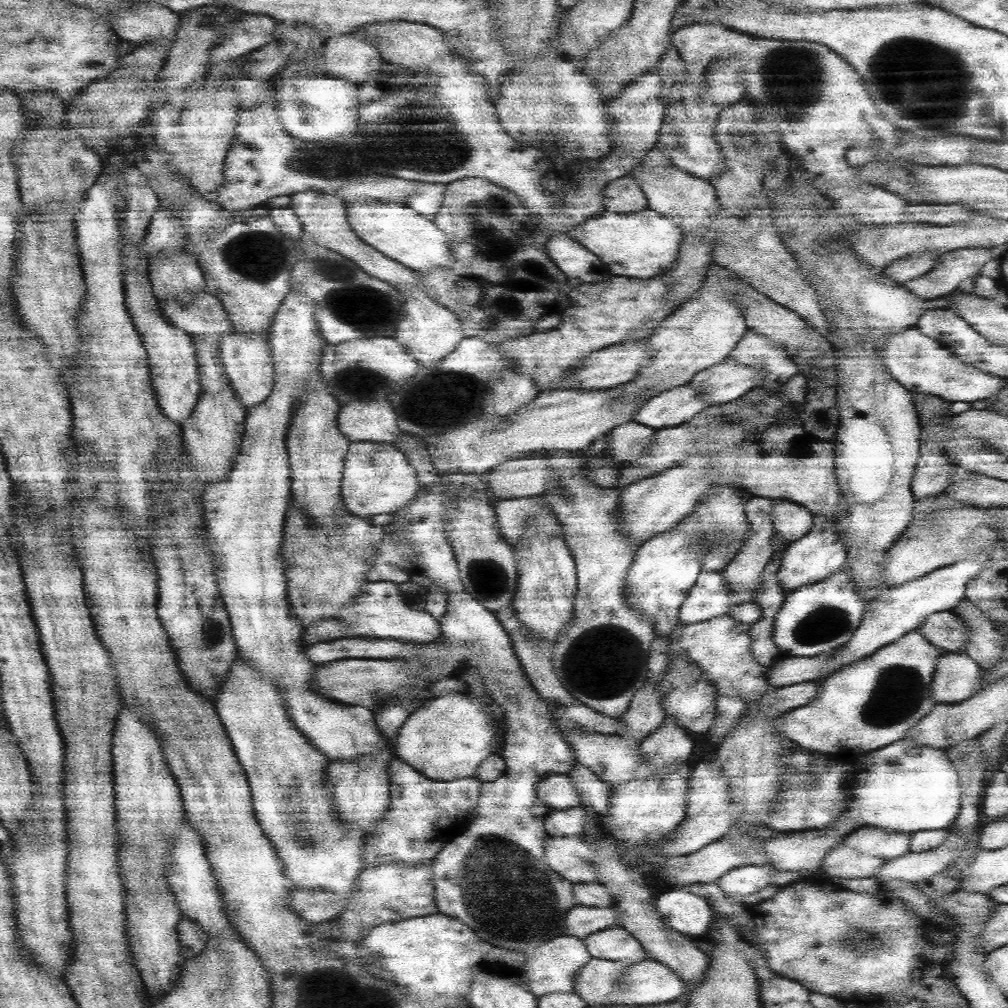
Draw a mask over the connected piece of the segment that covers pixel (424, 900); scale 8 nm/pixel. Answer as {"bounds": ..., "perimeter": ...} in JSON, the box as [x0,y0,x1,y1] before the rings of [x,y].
{"bounds":[339,863,438,930],"perimeter":[[[408,863],[386,864],[361,871],[354,880],[350,904],[339,918],[345,926],[368,930],[381,923],[425,917],[438,912],[431,883],[430,866],[410,866]]]}

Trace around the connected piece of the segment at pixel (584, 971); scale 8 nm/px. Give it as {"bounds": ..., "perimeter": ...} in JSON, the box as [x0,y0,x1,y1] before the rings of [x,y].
{"bounds":[573,957,630,1006],"perimeter":[[[593,957],[576,973],[573,991],[578,993],[588,1006],[604,1006],[605,1000],[614,993],[617,979],[630,965],[624,961]]]}

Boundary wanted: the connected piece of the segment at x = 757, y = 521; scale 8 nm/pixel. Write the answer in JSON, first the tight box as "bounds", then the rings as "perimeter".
{"bounds":[723,497,776,603],"perimeter":[[[756,497],[752,498],[746,504],[746,517],[750,523],[750,532],[752,536],[744,542],[736,556],[724,567],[723,577],[727,587],[731,592],[731,599],[734,602],[740,603],[744,600],[749,600],[754,595],[760,583],[760,576],[763,574],[765,566],[769,564],[776,550],[772,546],[772,540],[776,536],[775,528],[773,527],[772,500],[770,498]]]}

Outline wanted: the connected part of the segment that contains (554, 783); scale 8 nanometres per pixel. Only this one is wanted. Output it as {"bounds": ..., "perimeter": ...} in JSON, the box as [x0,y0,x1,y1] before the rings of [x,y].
{"bounds":[537,773,580,810],"perimeter":[[[550,773],[537,783],[538,802],[546,804],[551,810],[580,806],[576,785],[566,774]]]}

